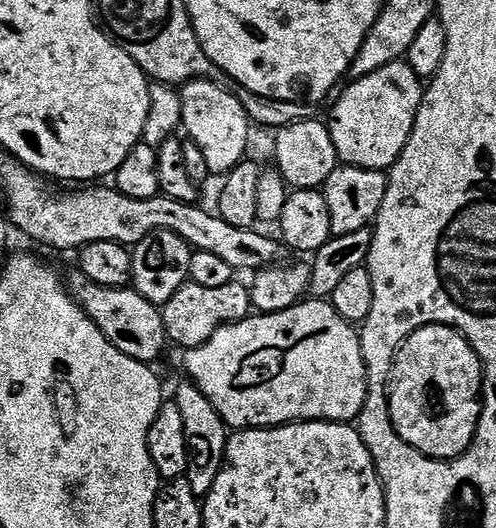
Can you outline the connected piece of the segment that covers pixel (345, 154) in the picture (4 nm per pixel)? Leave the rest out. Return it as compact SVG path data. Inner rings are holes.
M397 61L368 73L362 79L355 79L351 87L341 88L342 96L334 103L330 111L328 126L332 145L336 145L339 160L347 167L363 167L373 171L386 171L393 167L394 162L400 157L404 145L408 145L408 137L416 125L416 113L422 104L424 94L424 81L410 68L405 61Z

